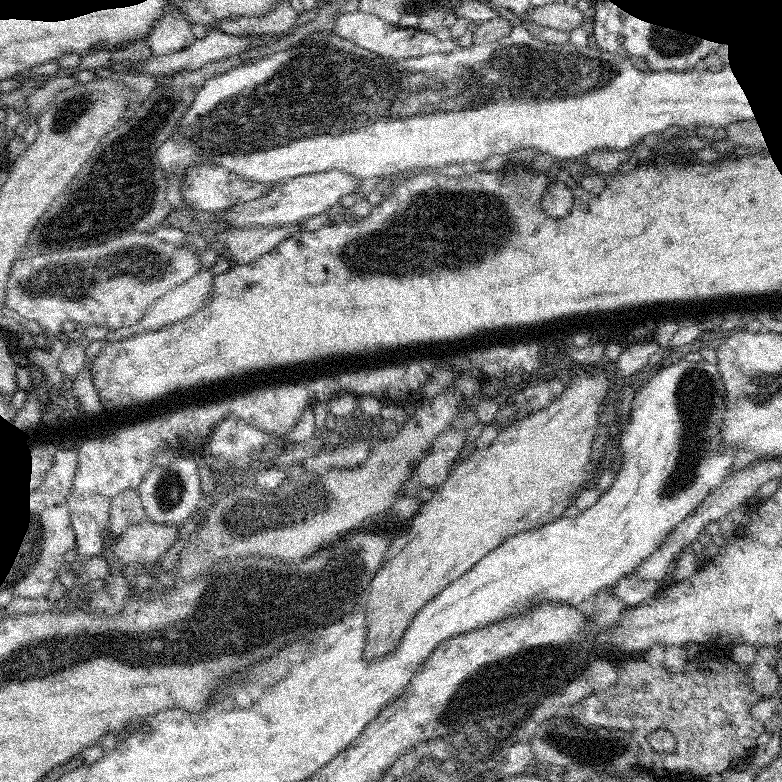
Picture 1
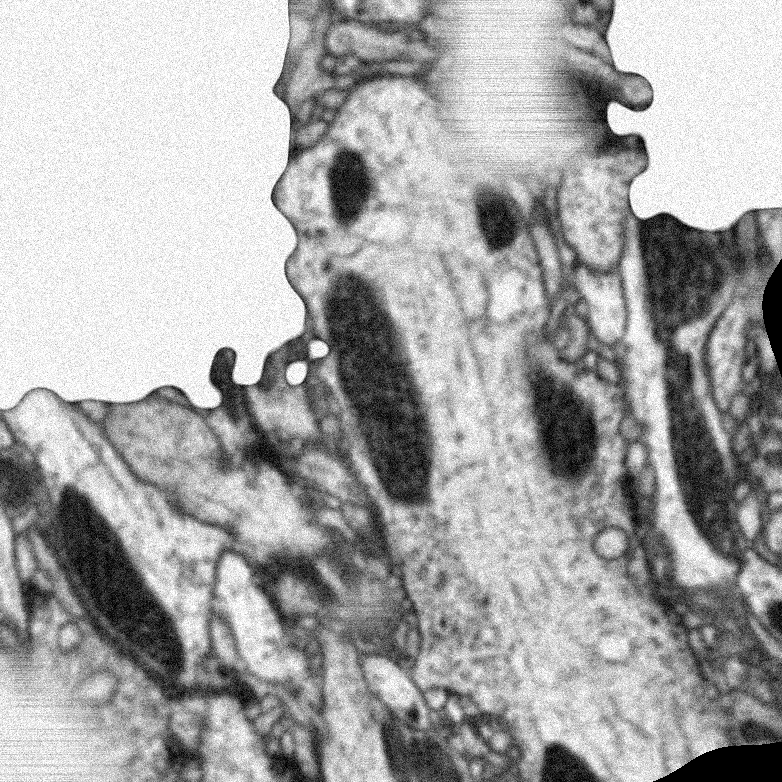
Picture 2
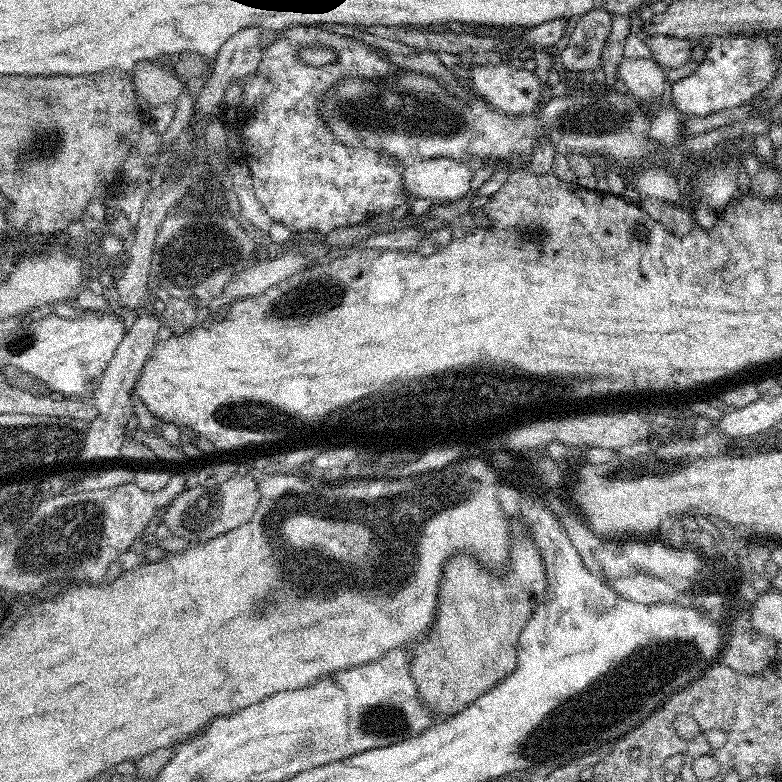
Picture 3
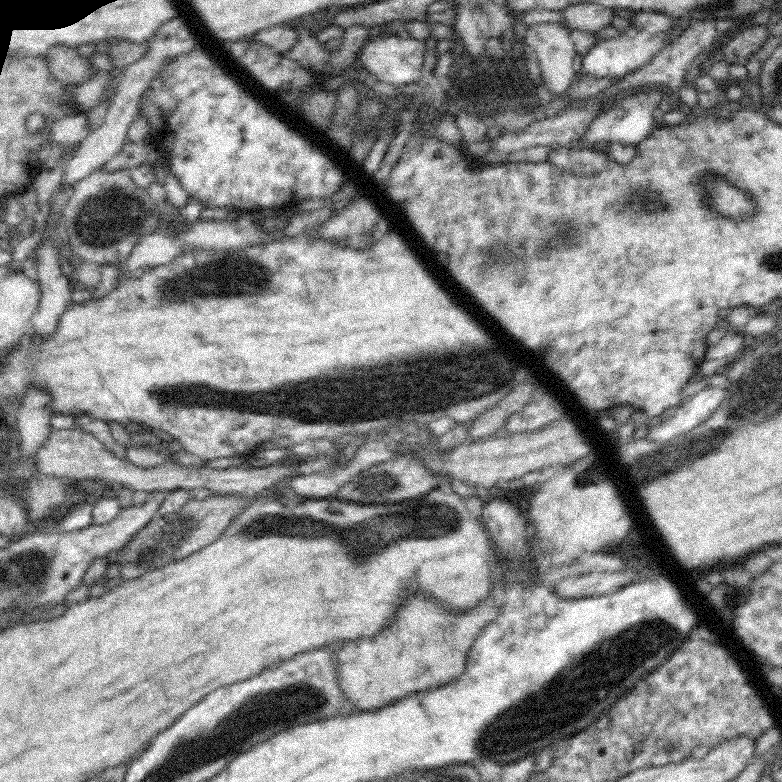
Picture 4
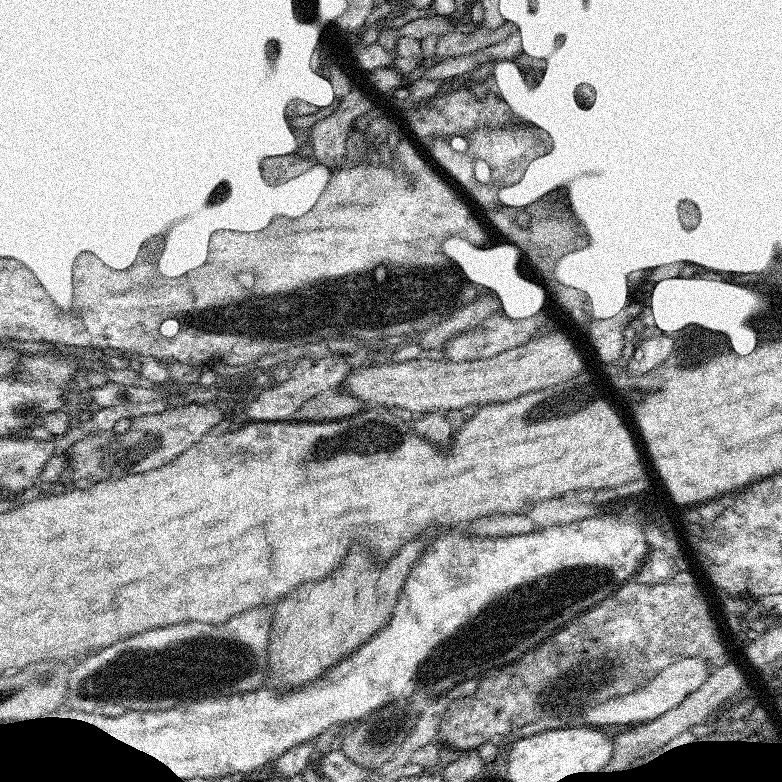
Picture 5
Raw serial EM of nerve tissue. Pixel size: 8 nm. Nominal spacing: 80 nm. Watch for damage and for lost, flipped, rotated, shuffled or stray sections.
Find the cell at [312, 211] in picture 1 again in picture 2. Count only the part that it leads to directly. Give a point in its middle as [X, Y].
[607, 307]

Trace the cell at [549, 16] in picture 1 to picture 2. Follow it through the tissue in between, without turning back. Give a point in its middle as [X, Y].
[777, 536]

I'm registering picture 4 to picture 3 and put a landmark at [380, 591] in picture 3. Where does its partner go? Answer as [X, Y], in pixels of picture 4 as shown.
[330, 591]

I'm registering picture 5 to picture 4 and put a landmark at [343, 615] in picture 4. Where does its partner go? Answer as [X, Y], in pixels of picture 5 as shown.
[289, 552]

